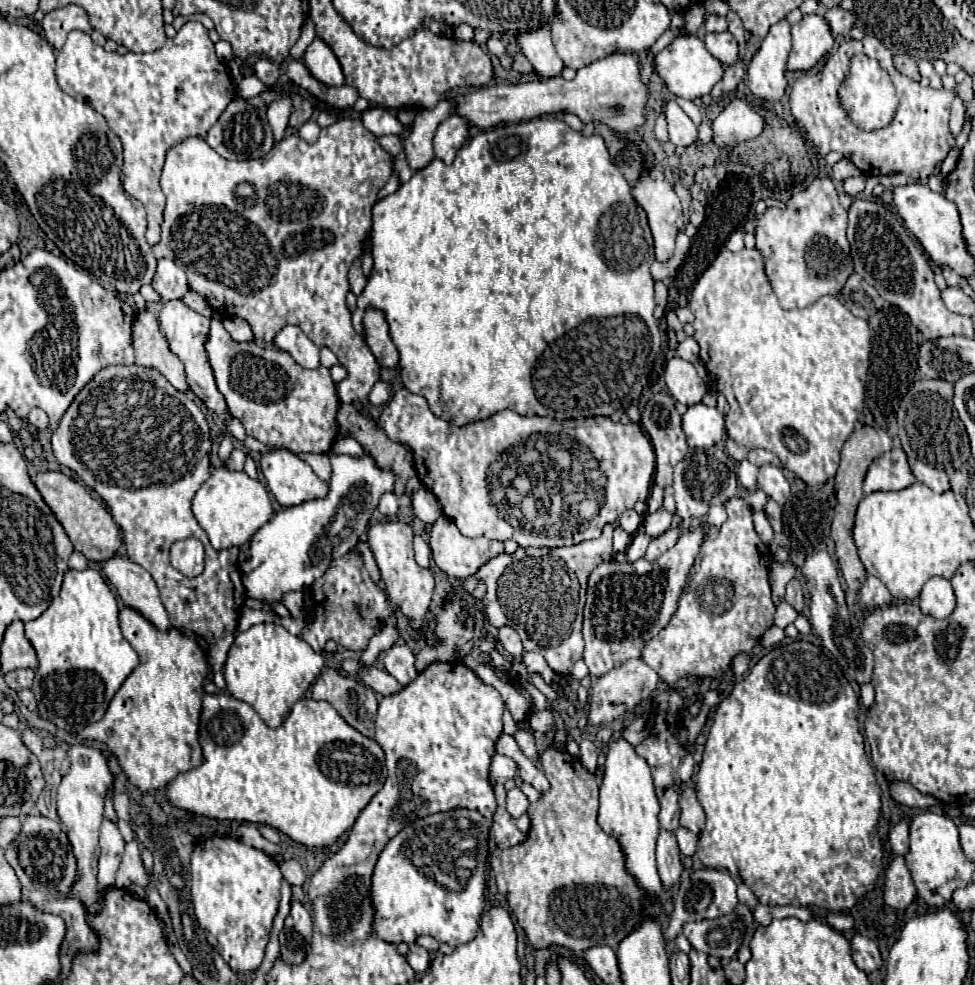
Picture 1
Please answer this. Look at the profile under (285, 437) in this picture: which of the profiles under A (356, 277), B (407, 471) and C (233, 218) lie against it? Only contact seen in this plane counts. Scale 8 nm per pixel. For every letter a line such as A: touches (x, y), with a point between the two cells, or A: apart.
A: apart
B: touches (336, 419)
C: touches (261, 343)

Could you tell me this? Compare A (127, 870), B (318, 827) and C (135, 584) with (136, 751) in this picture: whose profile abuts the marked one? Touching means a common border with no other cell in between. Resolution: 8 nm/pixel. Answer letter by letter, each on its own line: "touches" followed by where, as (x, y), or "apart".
A: apart
B: touches (198, 743)
C: touches (146, 617)

